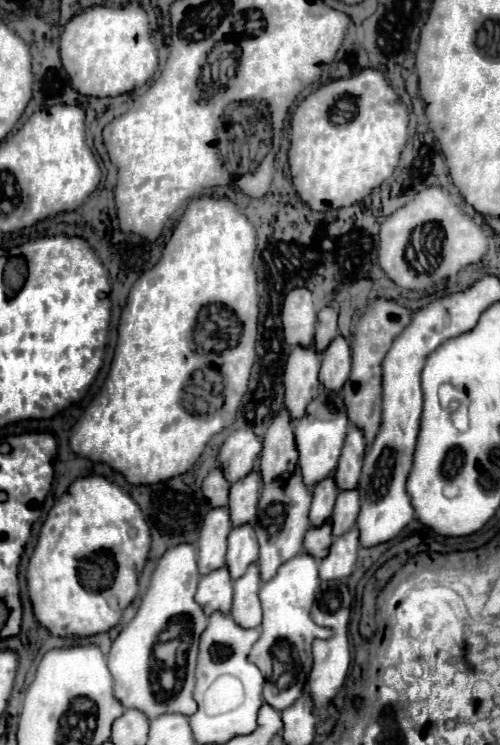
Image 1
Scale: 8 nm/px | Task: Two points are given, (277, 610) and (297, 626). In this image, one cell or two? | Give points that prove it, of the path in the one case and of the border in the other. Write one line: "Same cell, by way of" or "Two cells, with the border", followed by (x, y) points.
Same cell, by way of (287, 618)

